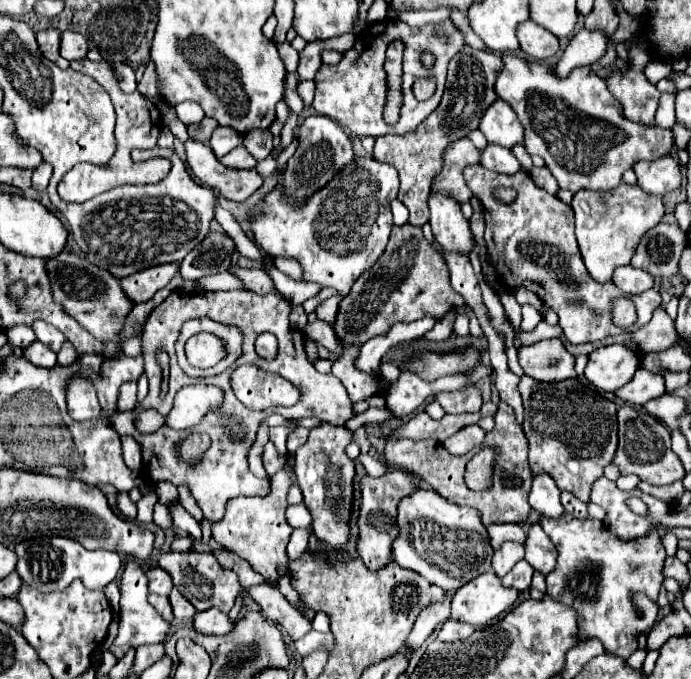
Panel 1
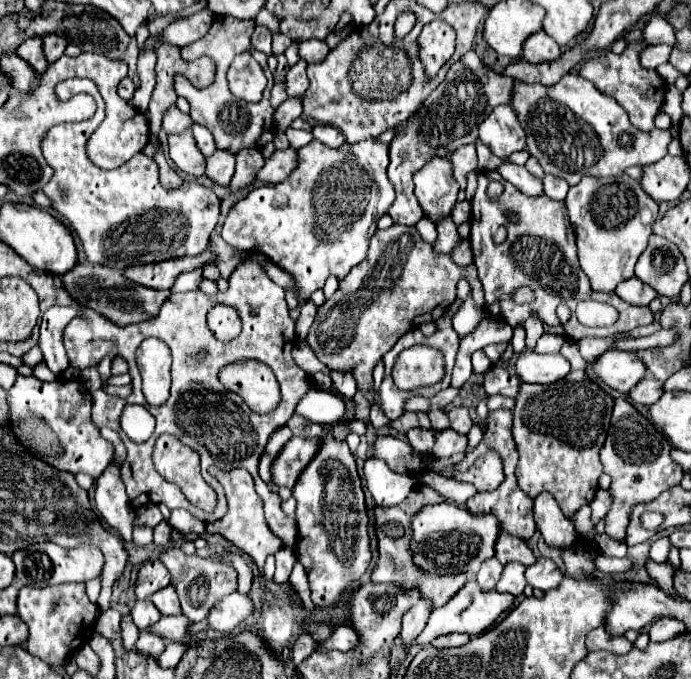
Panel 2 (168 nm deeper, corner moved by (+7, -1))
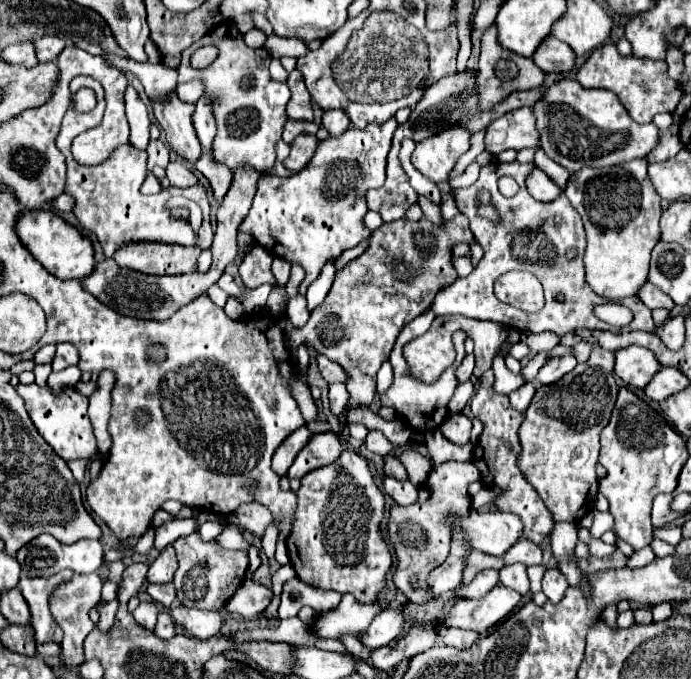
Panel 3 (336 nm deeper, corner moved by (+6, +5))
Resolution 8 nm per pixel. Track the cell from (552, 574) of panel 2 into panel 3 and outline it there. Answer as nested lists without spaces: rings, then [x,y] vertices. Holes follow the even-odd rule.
[[[546,569],[542,579],[542,591],[552,603],[558,603],[564,597],[566,587],[568,587],[568,581],[560,569]]]

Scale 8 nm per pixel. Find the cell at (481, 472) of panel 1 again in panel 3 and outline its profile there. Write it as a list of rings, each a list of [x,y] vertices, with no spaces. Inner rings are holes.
[[[446,461],[442,465],[436,465],[428,479],[418,485],[418,501],[408,505],[408,507],[400,507],[394,505],[390,509],[388,515],[388,541],[392,543],[394,551],[396,551],[396,559],[398,565],[392,573],[392,581],[394,585],[412,601],[420,605],[420,599],[424,597],[422,585],[428,577],[428,573],[442,565],[450,553],[450,527],[444,523],[444,517],[448,513],[456,513],[456,515],[466,515],[470,509],[470,497],[468,497],[468,485],[472,481],[478,481],[480,473],[476,469],[476,465],[472,461]],[[418,577],[418,585],[420,589],[414,589],[410,579]]]

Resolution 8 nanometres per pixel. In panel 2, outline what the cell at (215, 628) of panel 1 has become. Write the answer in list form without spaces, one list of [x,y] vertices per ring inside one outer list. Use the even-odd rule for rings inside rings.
[[[235,591],[233,595],[227,595],[221,603],[217,603],[211,609],[209,625],[219,633],[229,633],[253,613],[255,613],[253,601],[247,595],[241,595]]]

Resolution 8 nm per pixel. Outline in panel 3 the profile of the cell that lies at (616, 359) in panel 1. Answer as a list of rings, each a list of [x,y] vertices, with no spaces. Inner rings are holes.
[[[630,345],[624,349],[616,351],[616,363],[614,363],[614,373],[630,387],[642,389],[644,385],[650,383],[654,373],[662,365],[654,357],[652,351],[640,345]]]

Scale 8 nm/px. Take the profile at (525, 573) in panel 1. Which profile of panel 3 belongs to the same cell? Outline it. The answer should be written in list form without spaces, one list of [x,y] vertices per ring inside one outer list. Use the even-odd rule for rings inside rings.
[[[506,565],[500,569],[500,583],[504,587],[510,587],[514,591],[518,591],[520,595],[526,595],[530,591],[530,583],[528,583],[528,575],[526,575],[526,565]]]

